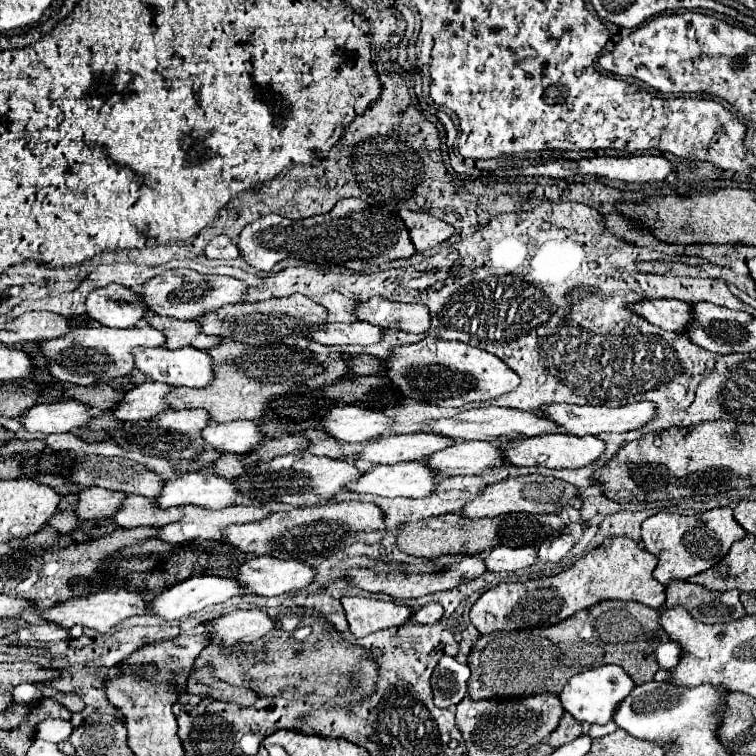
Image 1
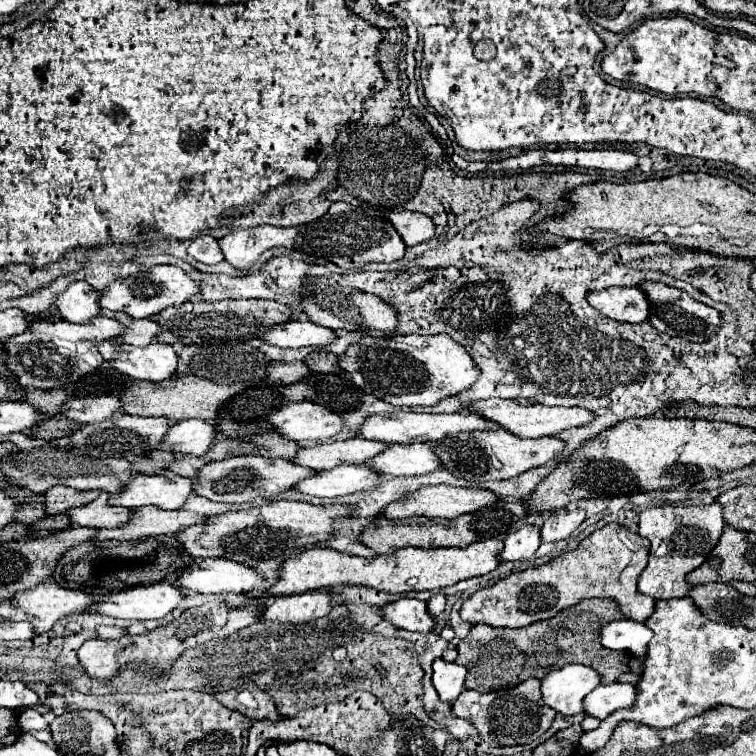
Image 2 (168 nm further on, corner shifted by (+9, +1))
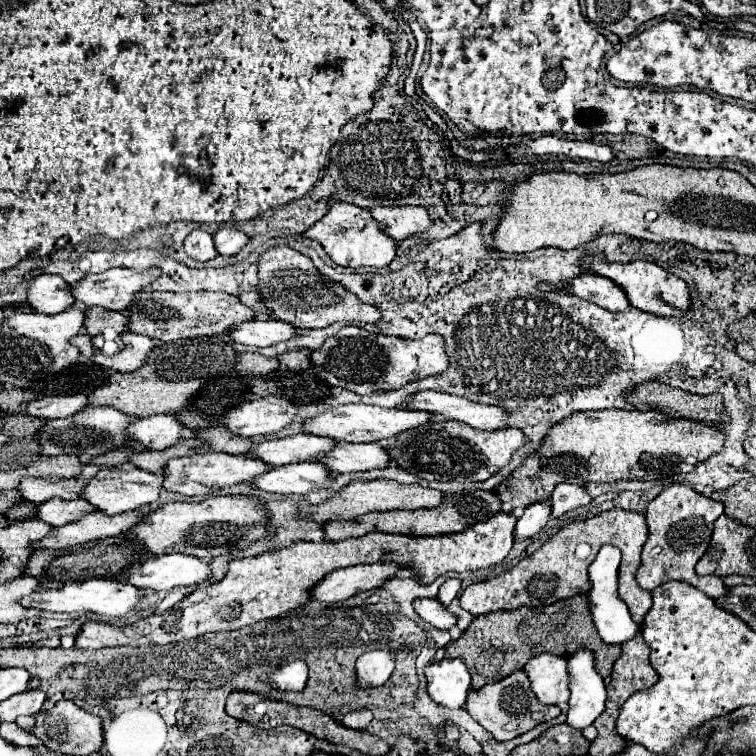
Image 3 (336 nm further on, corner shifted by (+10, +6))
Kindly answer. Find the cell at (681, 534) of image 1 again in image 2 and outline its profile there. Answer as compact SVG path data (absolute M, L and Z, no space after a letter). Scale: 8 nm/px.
M717 501L697 507L665 505L643 511L639 519L639 535L651 541L651 553L647 567L639 577L639 591L653 599L685 597L693 589L693 585L687 583L685 575L705 561L721 537L723 525L723 507Z

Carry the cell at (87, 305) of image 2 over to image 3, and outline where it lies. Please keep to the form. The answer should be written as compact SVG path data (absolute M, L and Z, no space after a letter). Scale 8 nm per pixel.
M42 274L30 282L28 304L42 314L58 314L72 308L72 286L58 274Z

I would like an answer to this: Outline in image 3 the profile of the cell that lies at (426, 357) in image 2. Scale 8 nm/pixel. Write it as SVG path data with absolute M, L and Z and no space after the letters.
M346 326L332 338L328 338L320 350L312 352L312 362L320 370L320 378L330 386L340 386L350 392L360 394L380 394L388 390L398 390L408 382L416 382L428 376L438 376L448 370L446 344L440 334L428 334L420 340L384 336L368 332L358 326Z

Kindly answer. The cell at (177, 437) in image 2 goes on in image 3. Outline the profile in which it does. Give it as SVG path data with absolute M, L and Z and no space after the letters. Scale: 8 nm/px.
M158 414L152 418L138 418L128 428L130 438L138 438L148 450L164 450L184 438L184 424L172 414Z

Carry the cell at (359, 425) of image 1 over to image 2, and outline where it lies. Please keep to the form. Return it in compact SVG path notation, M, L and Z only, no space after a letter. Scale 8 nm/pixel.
M287 403L267 415L267 423L289 441L325 441L343 429L343 419L323 405Z

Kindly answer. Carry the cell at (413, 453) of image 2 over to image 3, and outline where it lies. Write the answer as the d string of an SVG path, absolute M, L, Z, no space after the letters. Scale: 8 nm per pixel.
M380 442L370 444L340 444L340 448L334 448L328 452L328 456L320 458L322 464L332 466L336 474L344 472L362 472L362 470L374 470L374 468L386 468L392 462L390 450L382 446Z

